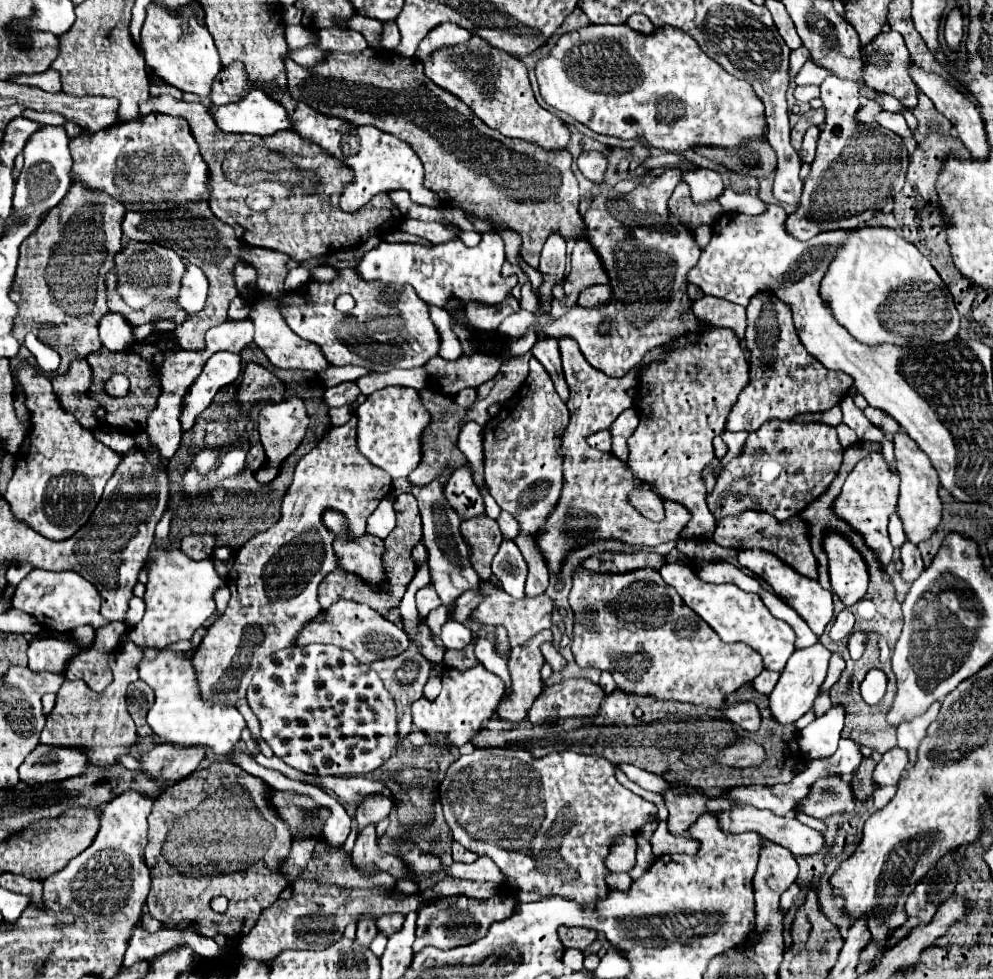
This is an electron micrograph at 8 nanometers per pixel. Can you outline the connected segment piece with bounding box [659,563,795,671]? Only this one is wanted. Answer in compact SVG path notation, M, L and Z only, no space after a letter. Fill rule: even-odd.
M665 563L659 569L659 573L665 579L665 583L669 583L677 589L677 593L681 595L685 605L691 607L703 621L707 621L709 627L713 627L713 631L721 637L721 641L747 643L763 657L765 669L781 671L785 667L787 659L793 653L795 633L785 621L779 621L769 613L769 609L763 605L759 595L745 593L737 585L731 585L731 583L727 583L727 585L705 583L697 577L695 569L689 563Z

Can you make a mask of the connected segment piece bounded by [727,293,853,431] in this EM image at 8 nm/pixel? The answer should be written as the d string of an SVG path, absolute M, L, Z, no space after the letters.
M765 293L755 295L747 307L747 321L745 345L751 353L749 385L741 391L729 415L729 431L757 431L769 419L789 421L797 413L823 413L839 405L849 393L853 383L849 375L825 369L801 347L789 305Z

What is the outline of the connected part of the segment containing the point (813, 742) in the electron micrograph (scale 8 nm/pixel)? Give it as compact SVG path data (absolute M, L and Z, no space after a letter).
M841 705L831 707L823 717L813 719L799 733L799 749L807 755L807 759L825 759L837 751L837 743L841 739L845 721L845 711Z

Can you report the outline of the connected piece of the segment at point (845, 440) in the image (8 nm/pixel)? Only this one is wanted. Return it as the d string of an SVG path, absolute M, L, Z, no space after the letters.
M845 423L837 425L837 433L839 433L839 443L841 443L843 449L849 449L849 447L853 447L853 445L857 443L857 435L855 435L855 431L849 429Z

